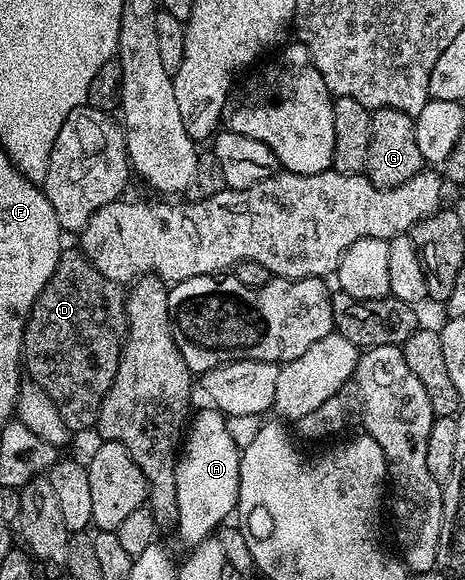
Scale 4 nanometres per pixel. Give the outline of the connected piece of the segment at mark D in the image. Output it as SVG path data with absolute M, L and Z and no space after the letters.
M66 248L51 279L29 312L25 324L23 369L28 380L43 387L70 431L92 430L101 401L115 379L122 345L126 342L126 290L95 271L80 248Z

